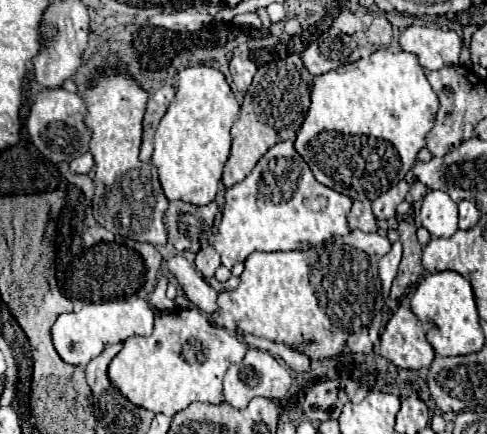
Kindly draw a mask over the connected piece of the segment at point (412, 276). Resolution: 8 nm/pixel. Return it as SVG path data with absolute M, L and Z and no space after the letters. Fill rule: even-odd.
M399 222L399 236L401 236L401 244L403 244L403 260L399 264L399 272L397 278L393 280L391 286L391 298L401 298L405 294L405 290L415 284L421 274L423 274L423 266L421 266L421 244L415 236L415 224L409 222Z

